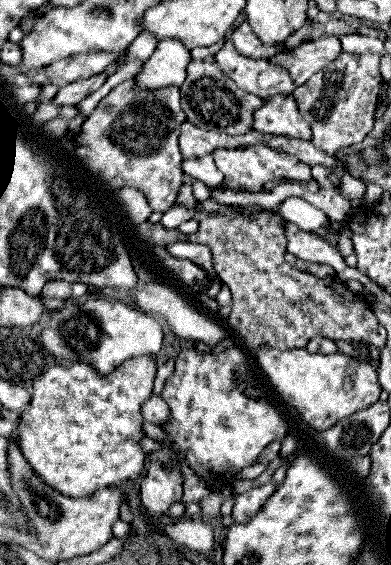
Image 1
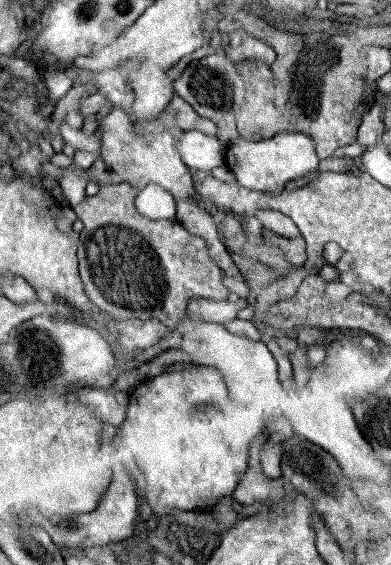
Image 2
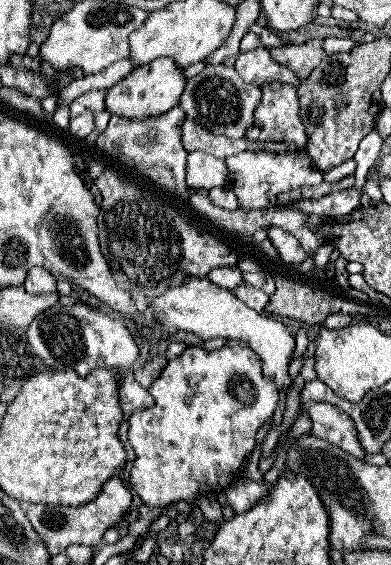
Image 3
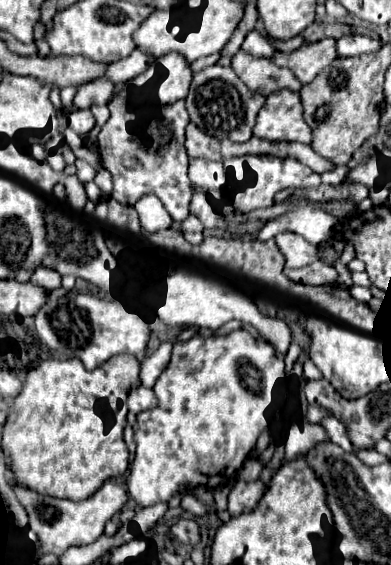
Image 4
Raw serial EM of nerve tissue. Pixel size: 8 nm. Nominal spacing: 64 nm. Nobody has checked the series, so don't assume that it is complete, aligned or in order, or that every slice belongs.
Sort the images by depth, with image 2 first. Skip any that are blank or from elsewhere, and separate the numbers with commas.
2, 3, 4, 1

